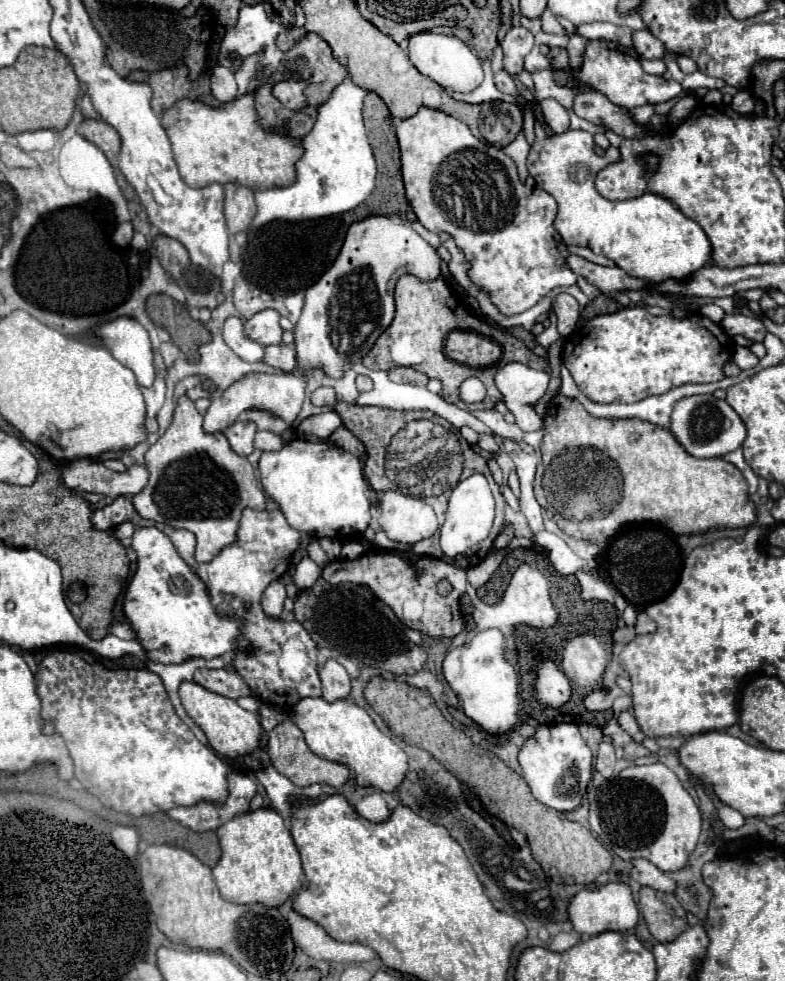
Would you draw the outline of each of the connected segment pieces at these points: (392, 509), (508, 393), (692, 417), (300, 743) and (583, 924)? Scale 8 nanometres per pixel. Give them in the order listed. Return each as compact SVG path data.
M399 490L381 494L381 528L387 538L401 544L417 544L431 538L439 524L433 508L417 496L407 496Z
M507 364L497 372L495 384L521 430L539 430L543 426L543 420L535 414L533 406L547 390L547 370L533 370L525 364Z
M711 394L705 396L689 396L685 400L679 400L673 408L671 416L671 432L677 438L677 442L695 458L715 458L725 456L733 450L737 450L745 440L745 424L737 416L737 412L725 402L717 400Z
M285 720L281 722L279 726L275 726L271 732L269 732L269 744L267 744L267 754L271 758L271 764L277 772L281 772L283 776L287 776L293 784L297 786L311 786L311 784L329 784L329 786L335 786L335 788L341 788L347 780L349 780L349 768L345 764L339 764L339 762L331 762L331 760L325 760L325 758L319 758L317 754L313 754L309 750L309 746L305 744L305 738L303 738L303 732L291 722L291 720Z
M607 882L601 886L589 886L579 890L569 902L567 916L573 928L579 934L587 934L587 936L597 936L603 932L631 932L639 920L639 912L633 902L631 888L617 882Z

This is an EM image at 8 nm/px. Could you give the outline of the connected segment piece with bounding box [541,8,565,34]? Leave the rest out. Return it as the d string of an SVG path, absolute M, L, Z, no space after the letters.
M549 8L541 14L541 22L543 22L543 32L551 32L551 34L563 34L565 30L559 26L557 18L549 12Z

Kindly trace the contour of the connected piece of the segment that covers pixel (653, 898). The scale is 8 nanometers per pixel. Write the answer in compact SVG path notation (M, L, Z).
M643 886L639 890L639 906L655 940L671 942L679 936L679 928L673 926L673 920L685 918L685 912L673 894L657 892L649 886Z

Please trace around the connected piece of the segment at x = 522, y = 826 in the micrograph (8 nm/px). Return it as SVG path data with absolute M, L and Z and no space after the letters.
M373 676L363 694L367 704L383 718L383 722L397 738L427 750L439 764L443 764L449 772L453 772L459 780L477 792L489 814L501 818L509 828L523 832L529 840L533 858L541 864L547 876L557 882L563 878L567 884L571 884L571 880L577 884L591 884L601 872L611 868L613 858L609 850L591 834L589 828L579 822L565 820L557 810L537 802L519 774L515 774L495 754L473 744L473 740L463 730L457 730L451 722L445 720L429 692L409 686L407 682Z

